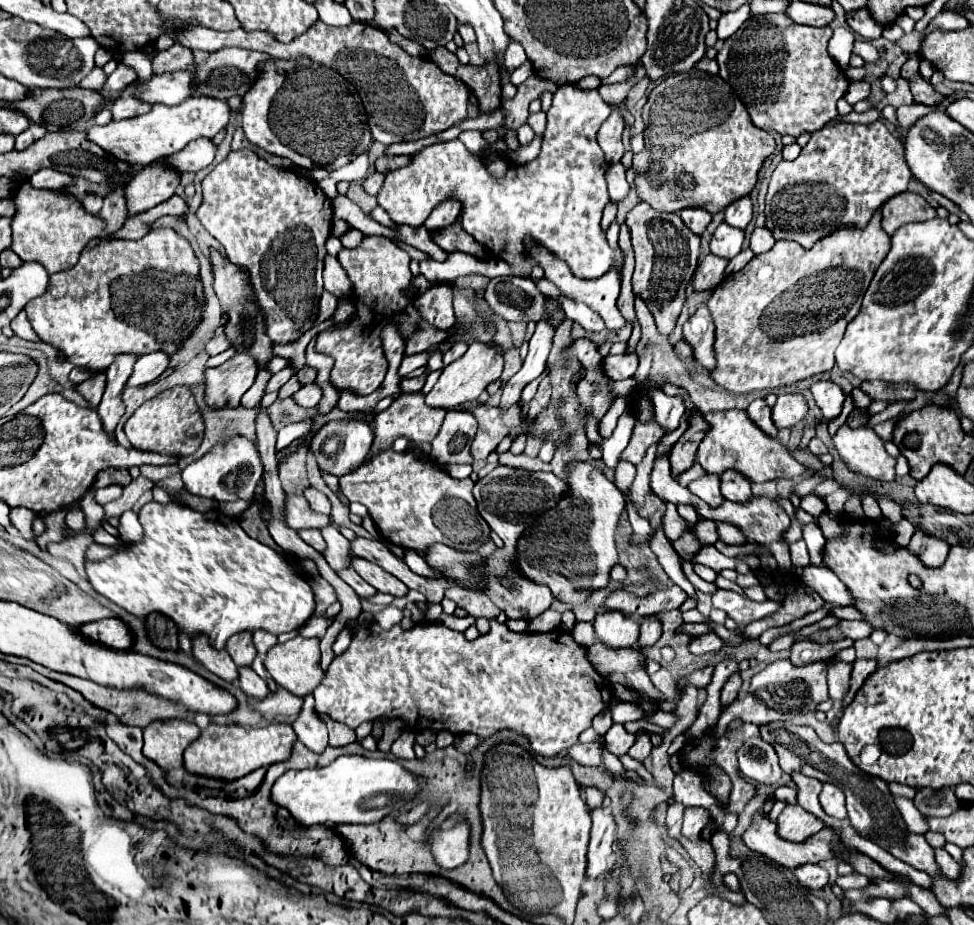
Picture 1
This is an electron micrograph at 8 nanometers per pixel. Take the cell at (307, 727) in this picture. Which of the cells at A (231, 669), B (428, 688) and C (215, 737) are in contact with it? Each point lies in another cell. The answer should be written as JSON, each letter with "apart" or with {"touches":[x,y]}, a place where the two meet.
{"A":"apart","B":{"touches":[314,703]},"C":{"touches":[293,731]}}

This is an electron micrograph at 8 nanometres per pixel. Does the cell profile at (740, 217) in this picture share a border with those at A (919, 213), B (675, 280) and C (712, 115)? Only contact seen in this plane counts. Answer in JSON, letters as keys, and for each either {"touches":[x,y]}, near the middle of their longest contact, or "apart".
{"A":"apart","B":"apart","C":{"touches":[735,200]}}

